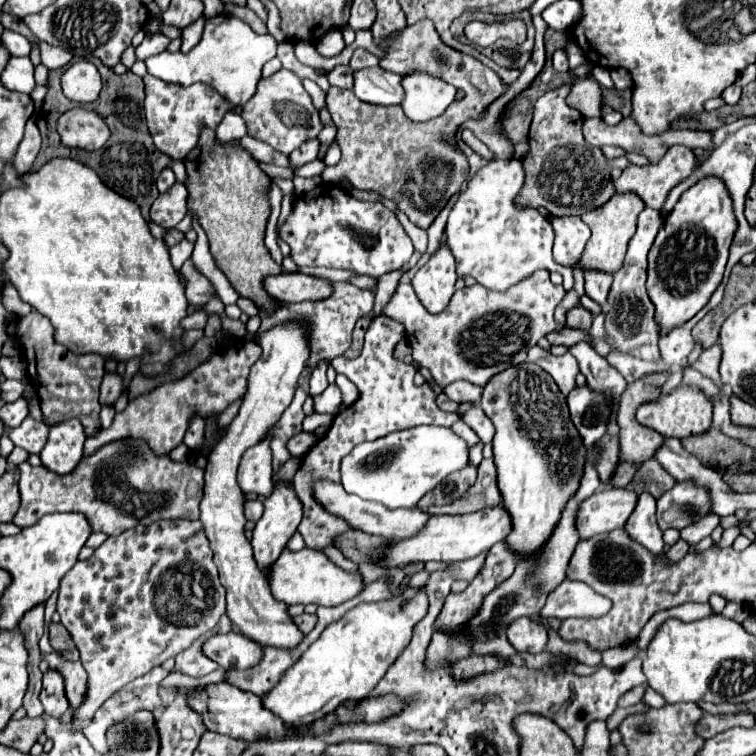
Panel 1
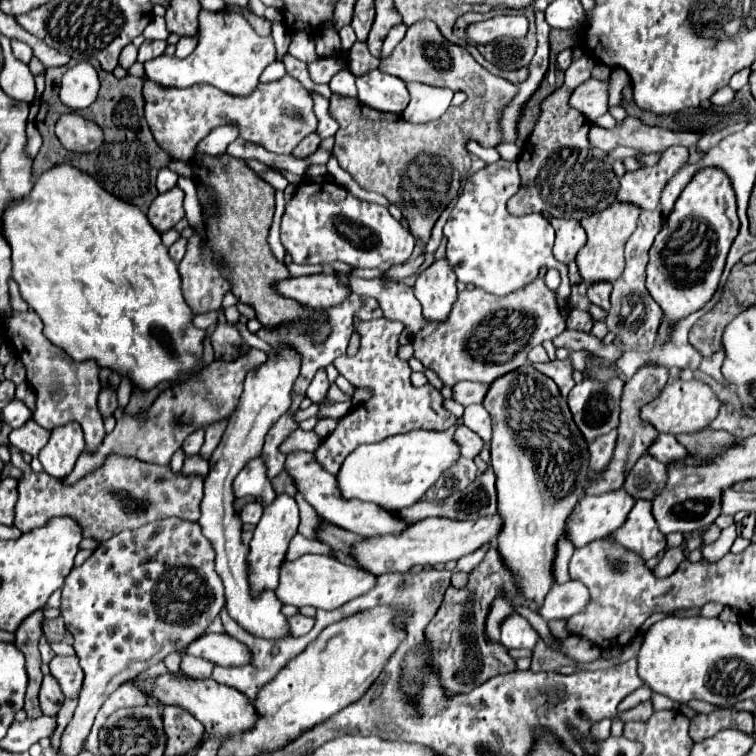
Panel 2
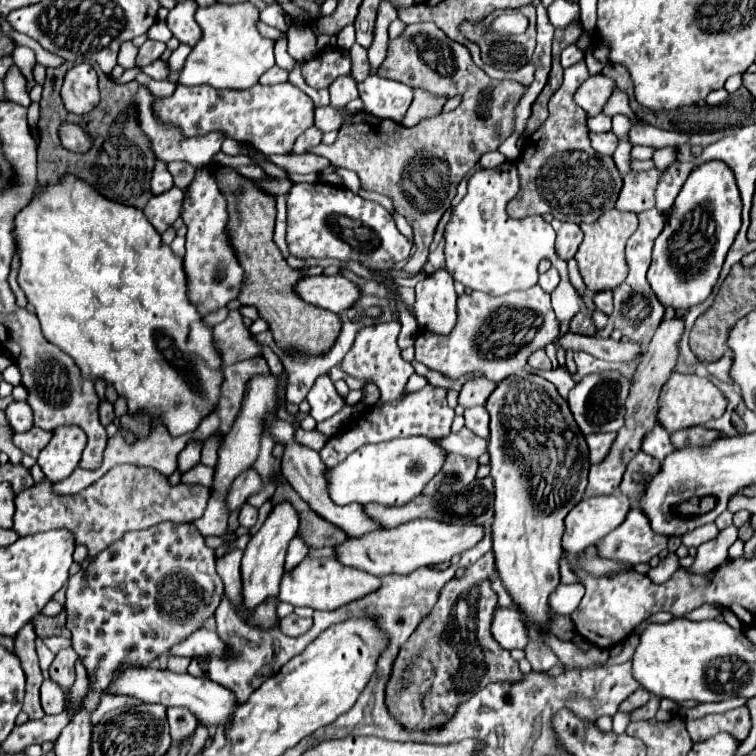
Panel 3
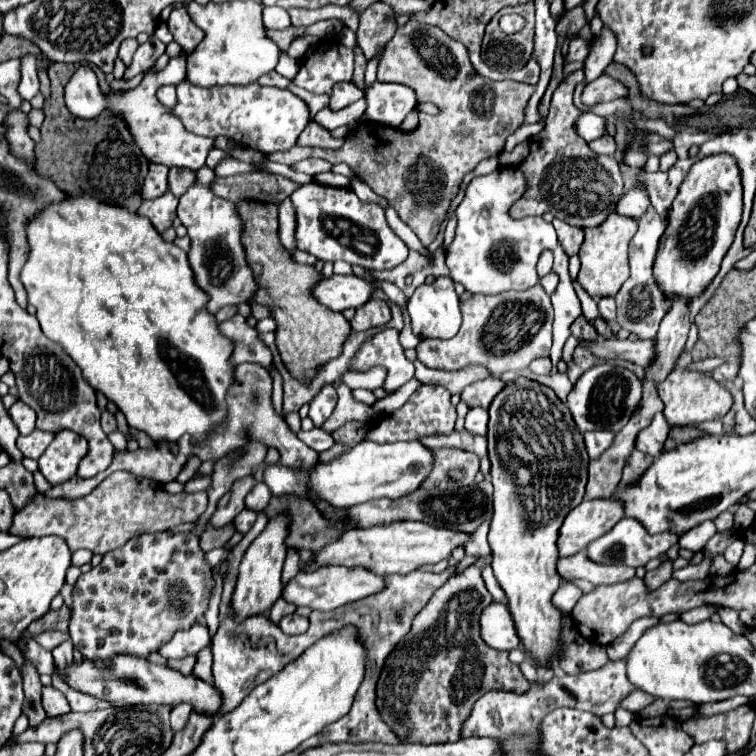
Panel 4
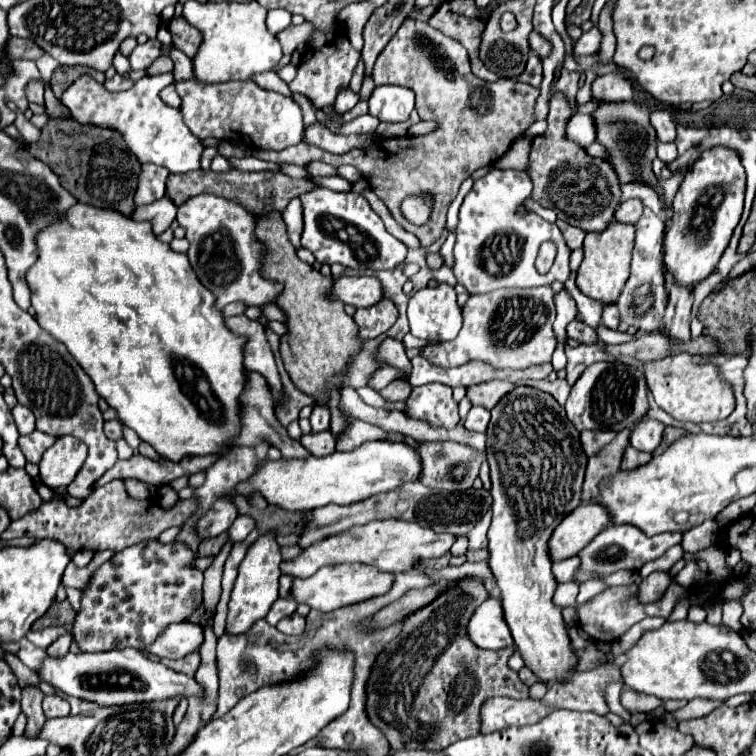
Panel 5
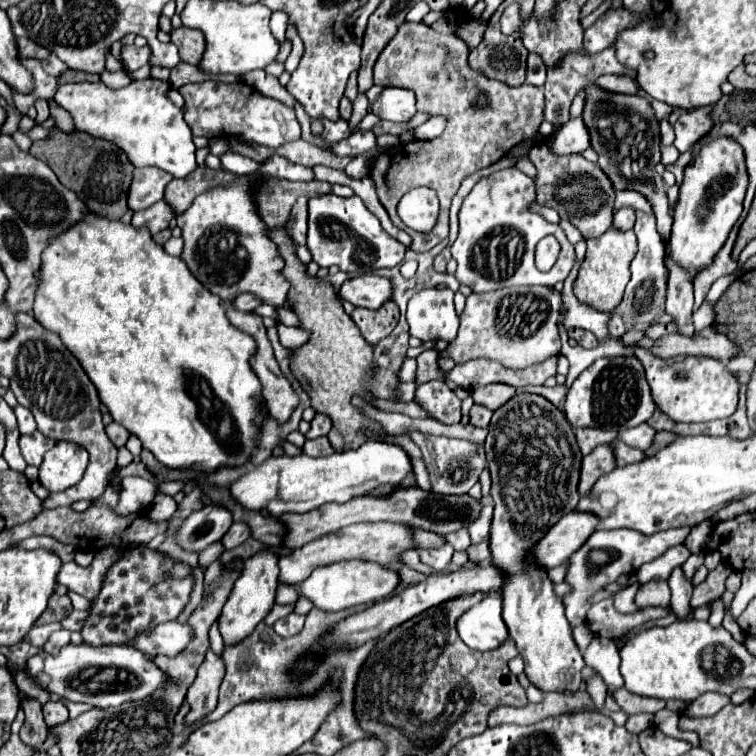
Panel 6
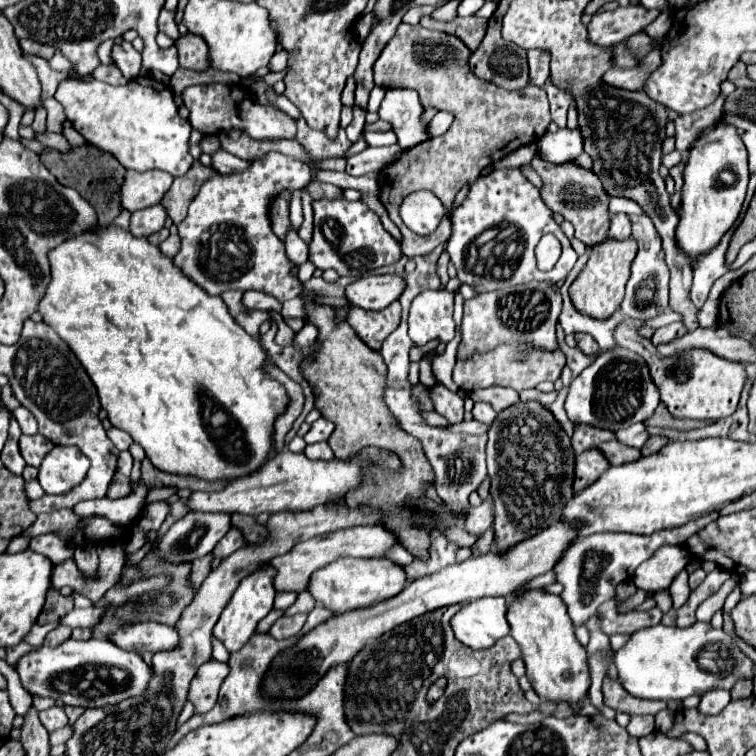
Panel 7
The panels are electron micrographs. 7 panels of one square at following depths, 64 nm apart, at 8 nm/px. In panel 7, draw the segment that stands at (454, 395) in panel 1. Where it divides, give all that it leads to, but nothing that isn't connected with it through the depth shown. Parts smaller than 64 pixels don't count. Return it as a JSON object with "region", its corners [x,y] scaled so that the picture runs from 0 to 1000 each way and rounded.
{"region":[[[648,511],[640,516],[630,516],[630,519],[622,519],[619,524],[627,532],[648,532],[656,545],[664,545],[667,540],[688,532],[685,519],[680,519],[677,513],[664,513],[664,511]]]}

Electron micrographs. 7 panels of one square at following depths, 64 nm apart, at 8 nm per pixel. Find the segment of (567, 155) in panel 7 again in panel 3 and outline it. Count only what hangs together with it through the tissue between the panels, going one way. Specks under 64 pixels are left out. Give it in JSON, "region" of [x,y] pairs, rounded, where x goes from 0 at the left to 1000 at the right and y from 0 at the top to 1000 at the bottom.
{"region":[[[799,151],[778,156],[778,175],[780,175],[780,177],[804,175],[807,169],[810,169],[810,161],[807,161],[807,156],[804,156],[804,153],[799,153]]]}

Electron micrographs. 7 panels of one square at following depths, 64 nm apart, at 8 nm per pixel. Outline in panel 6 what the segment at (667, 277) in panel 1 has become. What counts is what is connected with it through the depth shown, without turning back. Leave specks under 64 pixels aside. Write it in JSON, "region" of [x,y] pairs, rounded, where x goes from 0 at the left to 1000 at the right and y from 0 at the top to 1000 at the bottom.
{"region":[[[950,180],[939,188],[931,188],[926,201],[905,225],[905,241],[892,275],[892,299],[884,328],[894,349],[910,357],[918,354],[923,360],[944,344],[947,333],[958,325],[968,299],[981,283],[987,249],[989,228],[979,190],[966,185],[966,180]]]}

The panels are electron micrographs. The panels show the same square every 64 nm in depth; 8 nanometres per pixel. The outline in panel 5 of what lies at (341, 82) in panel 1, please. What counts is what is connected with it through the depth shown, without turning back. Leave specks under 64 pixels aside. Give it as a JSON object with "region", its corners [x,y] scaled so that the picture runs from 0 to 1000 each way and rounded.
{"region":[[[450,119],[450,124],[447,124],[447,130],[444,130],[444,138],[442,138],[442,146],[447,148],[447,151],[455,151],[455,148],[460,148],[460,146],[466,146],[468,140],[471,140],[471,135],[474,135],[474,124],[468,124],[466,119]]]}

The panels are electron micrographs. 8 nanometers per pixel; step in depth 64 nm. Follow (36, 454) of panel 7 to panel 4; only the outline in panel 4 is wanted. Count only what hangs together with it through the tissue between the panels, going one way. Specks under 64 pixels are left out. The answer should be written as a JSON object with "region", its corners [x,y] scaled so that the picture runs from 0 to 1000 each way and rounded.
{"region":[[[45,569],[37,577],[24,577],[24,593],[34,606],[50,608],[58,595],[66,590],[66,585],[71,582],[69,571],[56,571],[56,569]]]}

